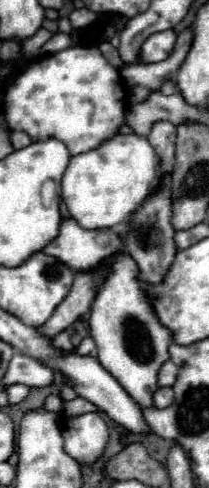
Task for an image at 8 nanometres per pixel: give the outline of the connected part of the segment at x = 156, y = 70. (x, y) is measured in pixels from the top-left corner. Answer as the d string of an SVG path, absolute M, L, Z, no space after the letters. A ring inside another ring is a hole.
M186 29L178 35L174 51L168 59L164 59L160 63L148 63L148 65L142 65L142 63L126 65L120 71L120 75L126 83L134 83L134 85L142 85L150 91L158 91L166 81L174 79L188 49L190 49L190 29Z

